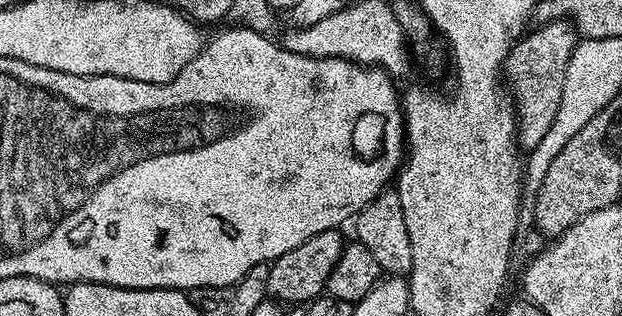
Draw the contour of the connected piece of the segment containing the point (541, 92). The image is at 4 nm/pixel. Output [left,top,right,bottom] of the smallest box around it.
[504,20,575,149]

